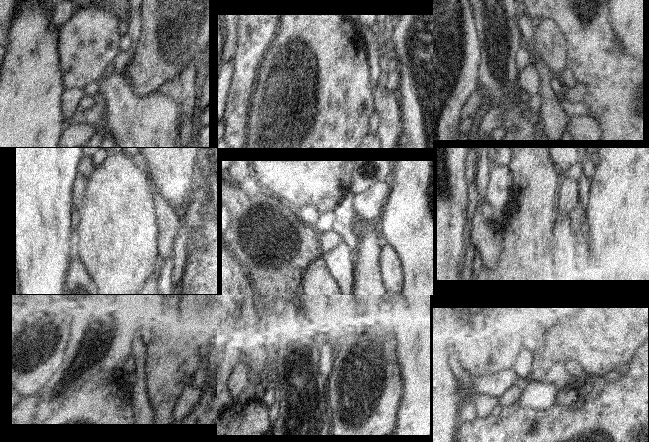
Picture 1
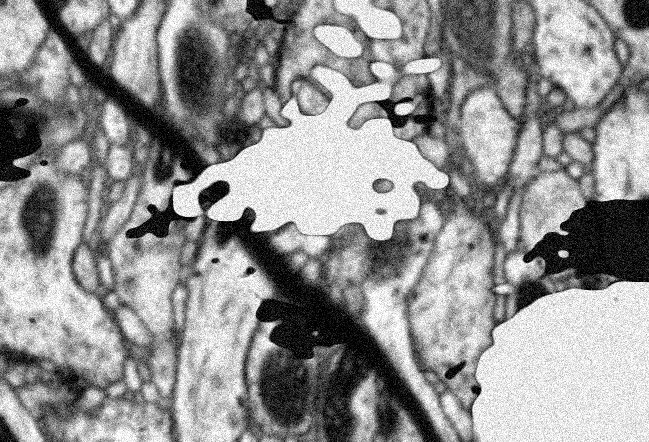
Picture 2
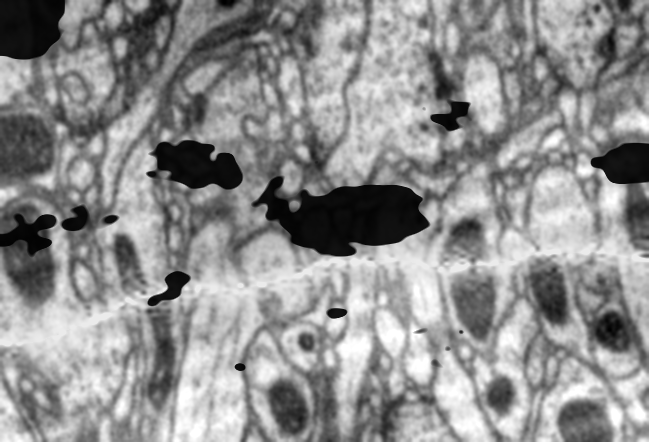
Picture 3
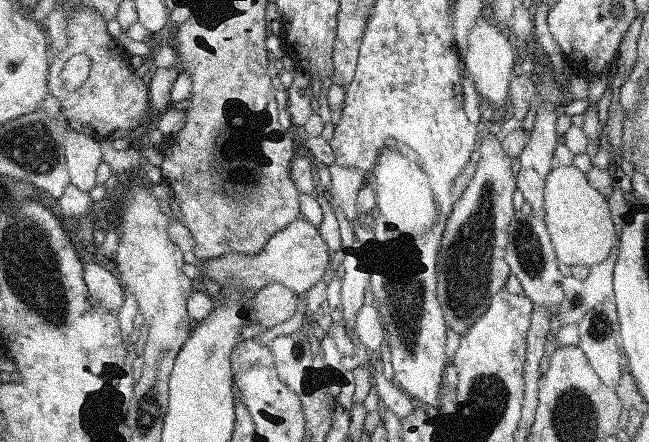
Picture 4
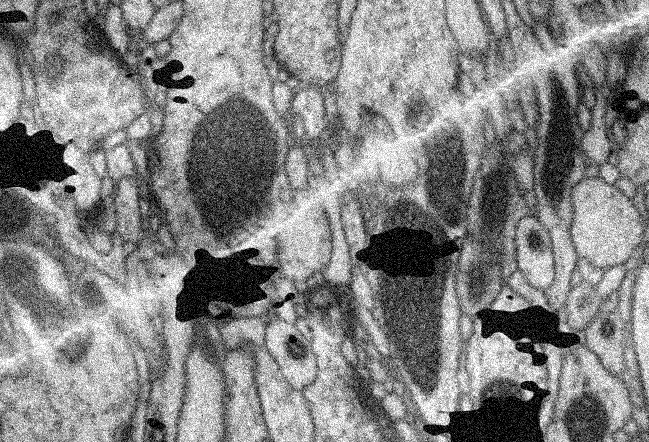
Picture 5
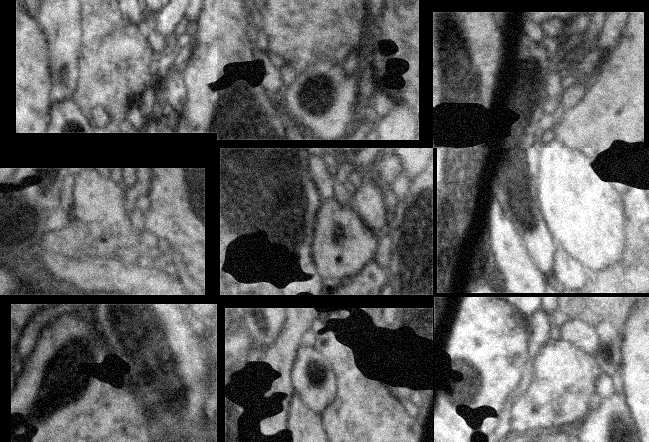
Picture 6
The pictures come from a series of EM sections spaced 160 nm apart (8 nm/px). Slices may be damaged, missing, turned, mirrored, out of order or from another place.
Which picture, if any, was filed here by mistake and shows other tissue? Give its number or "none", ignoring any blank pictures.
none

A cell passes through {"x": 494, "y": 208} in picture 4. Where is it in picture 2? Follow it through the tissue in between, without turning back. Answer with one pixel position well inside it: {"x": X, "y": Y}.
{"x": 452, "y": 301}

